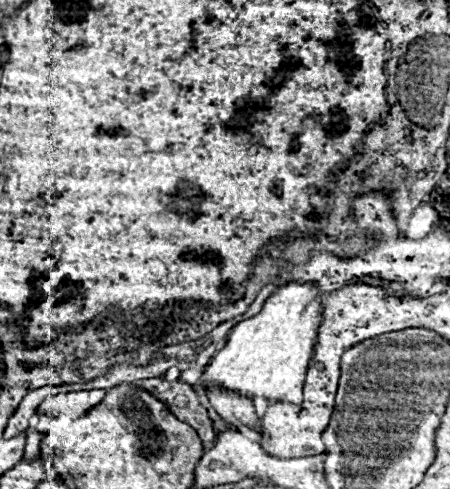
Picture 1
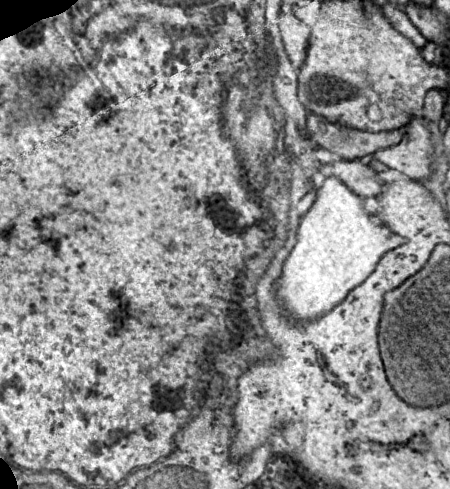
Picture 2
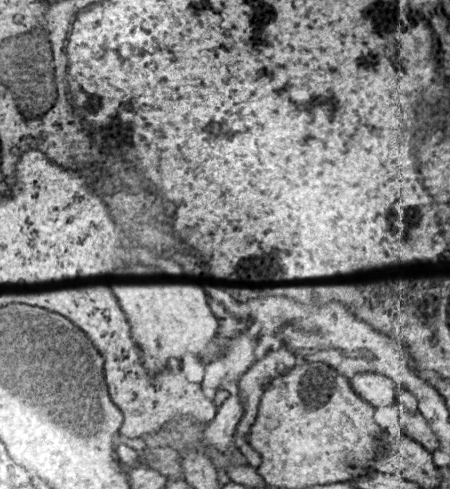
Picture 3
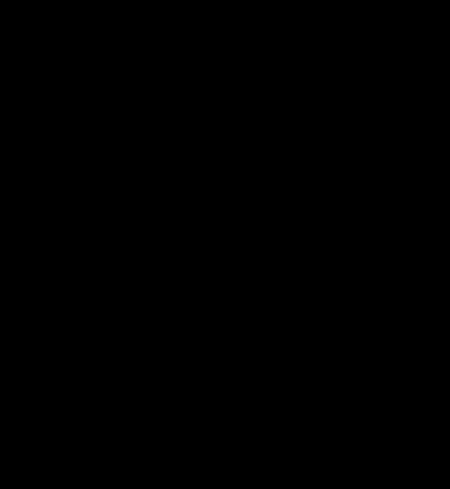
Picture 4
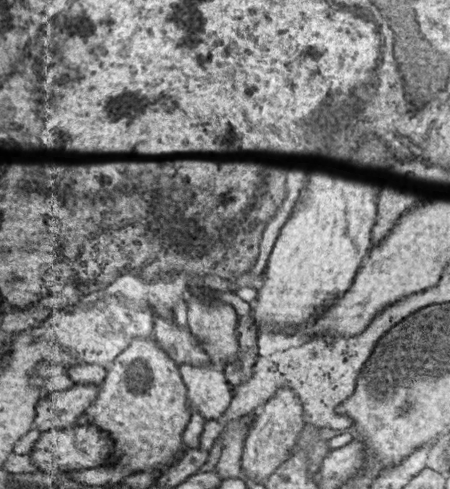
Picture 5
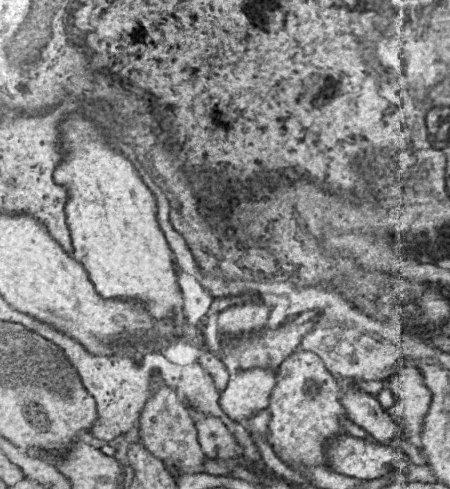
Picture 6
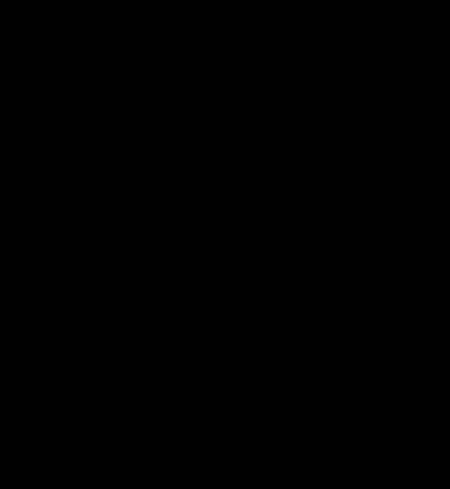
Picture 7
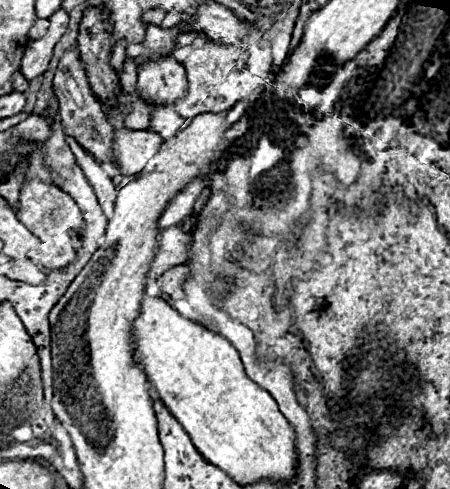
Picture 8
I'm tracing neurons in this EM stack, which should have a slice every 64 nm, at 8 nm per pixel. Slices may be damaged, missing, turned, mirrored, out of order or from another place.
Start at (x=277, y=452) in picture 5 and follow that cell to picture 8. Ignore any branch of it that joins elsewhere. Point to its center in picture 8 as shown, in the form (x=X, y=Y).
(x=50, y=213)

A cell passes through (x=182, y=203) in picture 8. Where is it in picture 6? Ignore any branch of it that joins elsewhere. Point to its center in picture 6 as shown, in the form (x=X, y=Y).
(x=246, y=316)

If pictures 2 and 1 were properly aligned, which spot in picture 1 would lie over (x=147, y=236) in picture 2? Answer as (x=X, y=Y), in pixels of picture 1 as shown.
(x=180, y=180)

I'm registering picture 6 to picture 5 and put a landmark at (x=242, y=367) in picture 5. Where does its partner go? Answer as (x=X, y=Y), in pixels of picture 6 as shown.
(x=208, y=377)

